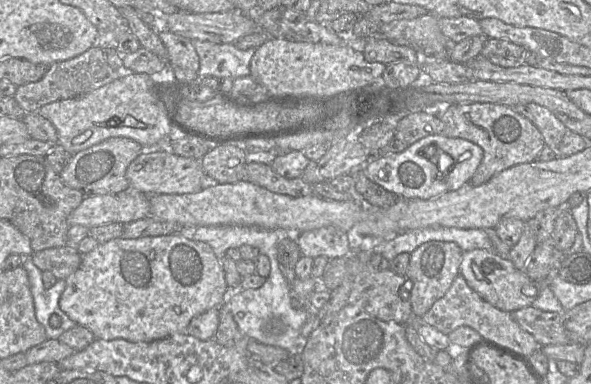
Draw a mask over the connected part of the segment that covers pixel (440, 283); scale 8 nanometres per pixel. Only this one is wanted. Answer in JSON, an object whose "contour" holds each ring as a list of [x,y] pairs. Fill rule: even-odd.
{"contour":[[[429,241],[410,253],[410,262],[406,277],[410,280],[409,300],[413,315],[422,318],[442,298],[451,287],[455,278],[460,274],[460,265],[464,251],[454,242]]]}

